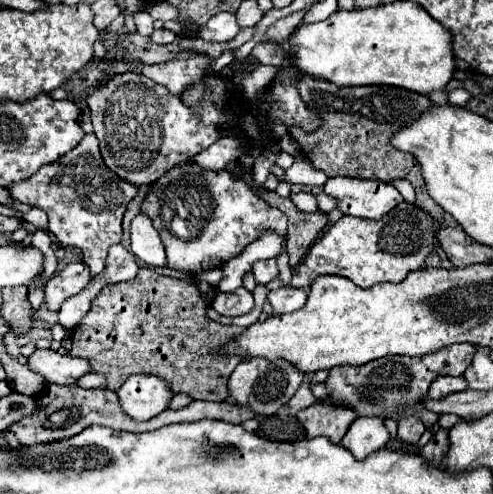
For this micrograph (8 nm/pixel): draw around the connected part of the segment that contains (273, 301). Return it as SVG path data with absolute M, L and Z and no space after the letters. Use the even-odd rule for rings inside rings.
M282 287L268 293L268 303L272 305L274 313L290 313L290 311L300 309L306 303L306 297L308 293L304 289Z

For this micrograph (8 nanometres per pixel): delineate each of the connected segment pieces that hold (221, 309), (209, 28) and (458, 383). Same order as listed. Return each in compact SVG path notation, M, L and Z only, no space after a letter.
M238 287L234 293L222 293L222 291L218 291L216 297L214 297L212 307L220 315L238 317L238 315L246 315L254 307L254 297L244 287Z
M224 11L214 15L204 27L200 27L198 37L202 37L204 41L222 43L222 41L234 39L238 31L240 31L240 25L236 25L236 13Z
M438 377L432 385L430 385L430 391L428 391L428 397L430 399L442 399L442 397L448 397L450 393L456 393L456 391L464 391L468 385L466 385L466 379L464 377Z

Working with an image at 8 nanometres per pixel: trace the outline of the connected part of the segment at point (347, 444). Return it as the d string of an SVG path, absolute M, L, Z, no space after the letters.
M358 417L342 439L342 447L348 449L358 461L366 459L370 453L384 449L388 441L388 429L378 417Z

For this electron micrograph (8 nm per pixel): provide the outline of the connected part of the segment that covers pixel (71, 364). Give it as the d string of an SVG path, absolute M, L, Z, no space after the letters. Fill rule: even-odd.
M36 349L26 363L34 373L42 375L48 383L56 385L72 385L78 377L86 375L90 371L90 365L86 359L60 355L52 349Z

